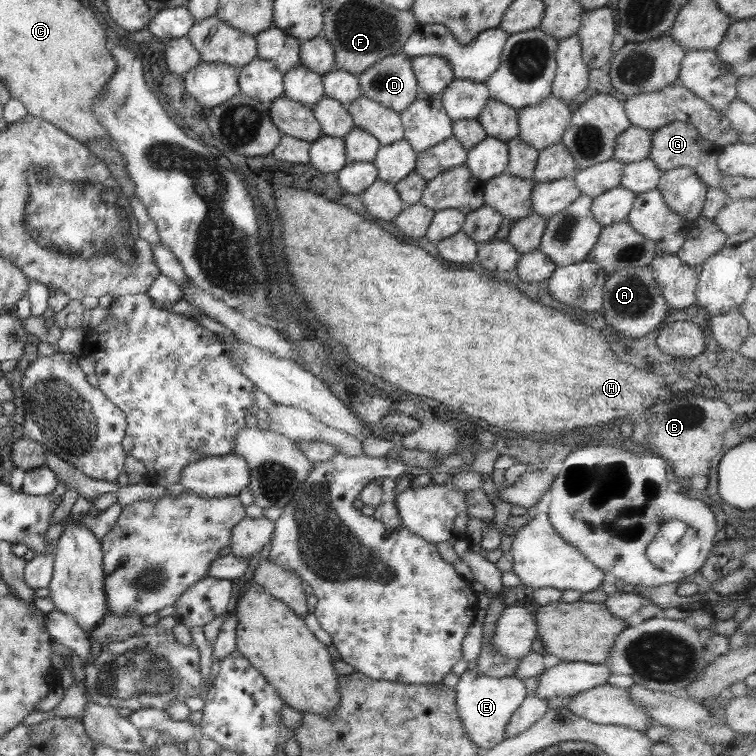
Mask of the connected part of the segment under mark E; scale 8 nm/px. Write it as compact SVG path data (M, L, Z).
M464 672L454 686L456 713L461 727L481 752L505 740L505 724L515 709L528 696L522 680L512 676L504 678L487 677L476 672Z

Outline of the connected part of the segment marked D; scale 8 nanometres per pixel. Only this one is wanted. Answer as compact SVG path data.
M402 52L390 54L379 62L372 64L367 70L356 75L360 84L361 95L369 100L378 102L385 108L391 109L399 114L405 110L417 98L417 83L415 75L411 70L411 58Z

